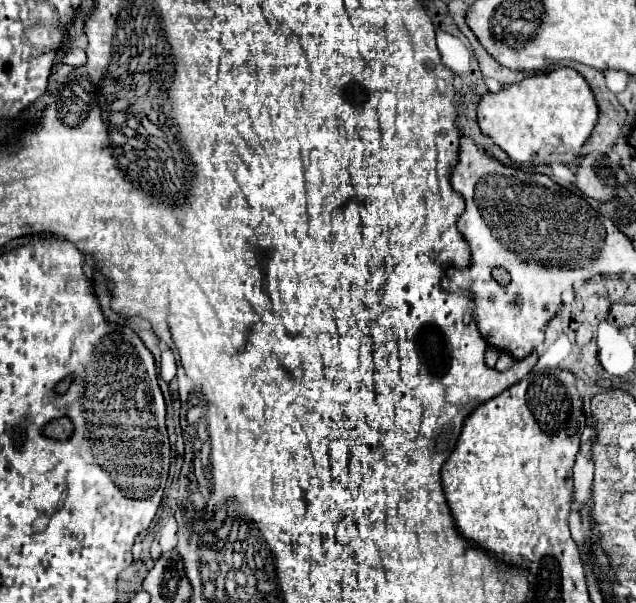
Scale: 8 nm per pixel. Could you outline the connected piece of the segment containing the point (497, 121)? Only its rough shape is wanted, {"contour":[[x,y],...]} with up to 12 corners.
{"contour":[[571,68],[485,92],[477,122],[513,162],[579,152],[597,122]]}

